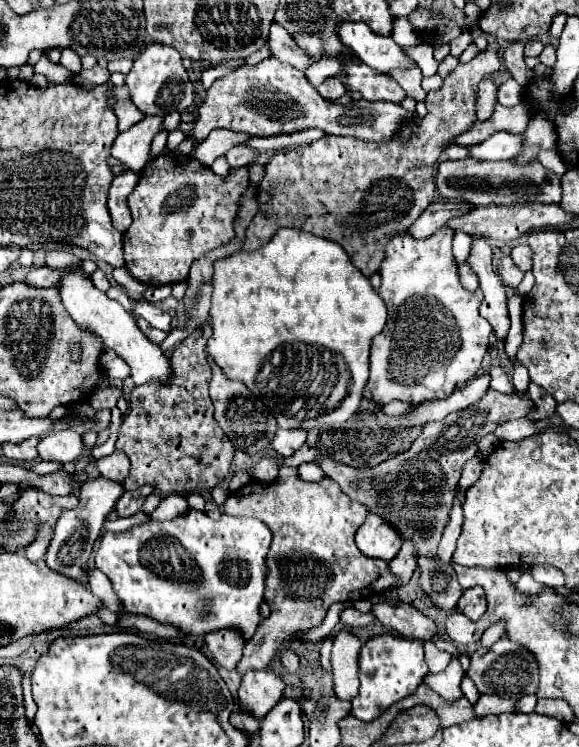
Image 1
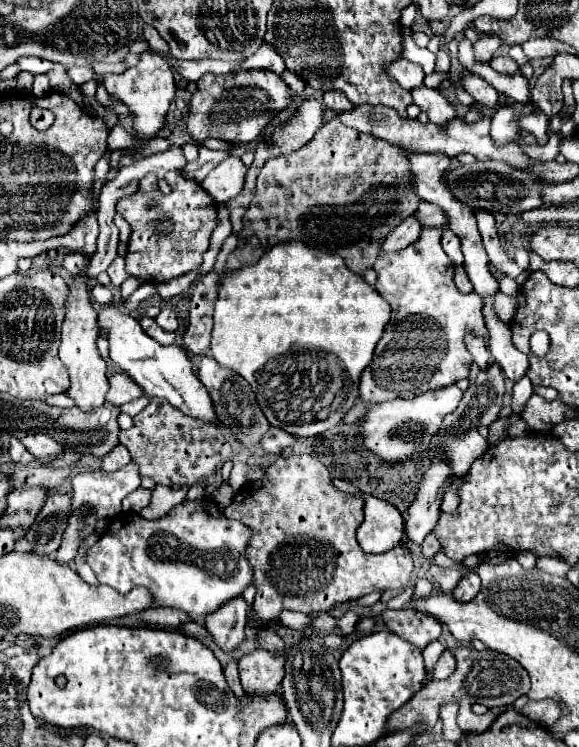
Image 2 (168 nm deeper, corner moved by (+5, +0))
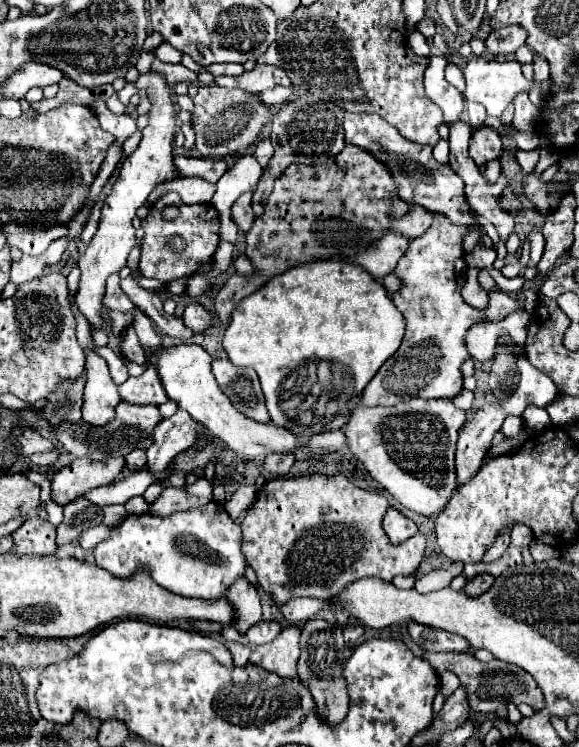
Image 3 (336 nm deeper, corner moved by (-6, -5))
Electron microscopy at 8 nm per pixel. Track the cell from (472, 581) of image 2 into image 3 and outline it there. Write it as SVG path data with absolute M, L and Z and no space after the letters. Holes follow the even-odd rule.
M483 573L483 575L477 575L477 577L473 577L471 581L467 581L467 585L465 585L465 595L469 595L469 597L479 597L479 595L483 595L489 587L493 585L493 577L491 575L487 575L487 573Z

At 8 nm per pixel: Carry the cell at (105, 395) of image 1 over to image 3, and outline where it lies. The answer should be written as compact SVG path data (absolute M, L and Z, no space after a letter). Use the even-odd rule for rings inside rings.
M145 369L139 377L129 377L123 385L119 385L119 395L131 405L161 405L167 401L155 369Z

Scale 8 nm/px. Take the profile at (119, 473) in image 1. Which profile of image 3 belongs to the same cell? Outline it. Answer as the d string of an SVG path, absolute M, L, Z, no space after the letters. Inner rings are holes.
M135 449L131 451L127 457L125 457L125 467L127 471L139 471L139 469L145 469L145 463L147 463L147 455L145 455L145 449Z

